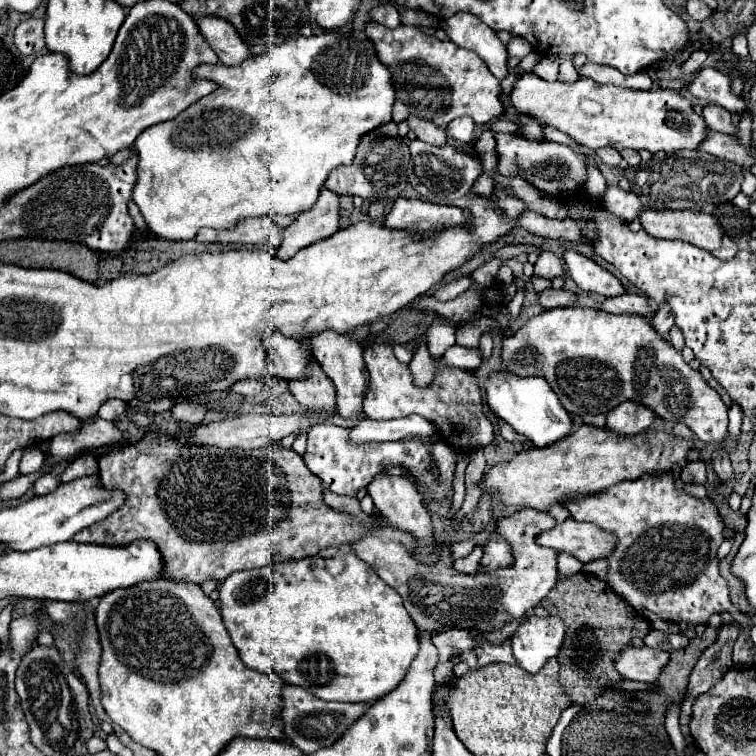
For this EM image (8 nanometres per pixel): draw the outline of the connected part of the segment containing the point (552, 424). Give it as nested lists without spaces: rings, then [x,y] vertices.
[[[495,371],[485,381],[485,395],[491,411],[537,447],[557,443],[571,431],[571,417],[543,377],[517,377],[509,371]]]

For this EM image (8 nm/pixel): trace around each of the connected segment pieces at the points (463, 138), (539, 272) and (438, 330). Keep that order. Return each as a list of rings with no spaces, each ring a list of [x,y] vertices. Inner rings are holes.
[[[467,117],[455,119],[449,123],[447,131],[453,135],[453,139],[461,141],[461,143],[473,143],[473,131],[475,131],[475,123],[471,123]]]
[[[543,251],[535,263],[535,277],[545,277],[545,279],[553,279],[553,277],[563,277],[563,263],[557,255]]]
[[[435,319],[431,323],[431,329],[429,329],[431,355],[443,357],[443,351],[447,351],[455,343],[455,327],[457,323],[453,323],[451,319]]]

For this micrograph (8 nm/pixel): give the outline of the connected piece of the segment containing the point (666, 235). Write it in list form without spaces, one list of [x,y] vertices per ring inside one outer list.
[[[643,209],[639,211],[639,221],[643,229],[657,239],[679,239],[707,251],[717,249],[724,235],[717,219],[703,211]]]

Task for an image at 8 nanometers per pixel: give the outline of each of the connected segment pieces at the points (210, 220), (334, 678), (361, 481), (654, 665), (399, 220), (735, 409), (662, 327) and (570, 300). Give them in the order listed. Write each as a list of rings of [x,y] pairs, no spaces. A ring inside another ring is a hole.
[[[345,25],[345,33],[327,31],[323,35],[277,43],[263,55],[249,57],[235,67],[199,65],[193,75],[213,79],[219,83],[219,89],[189,105],[183,115],[147,127],[134,143],[139,159],[137,183],[131,191],[131,199],[137,203],[151,233],[169,241],[195,239],[203,227],[233,229],[247,217],[263,217],[273,213],[299,215],[311,209],[329,173],[339,165],[353,163],[361,137],[389,123],[395,103],[393,77],[389,69],[379,61],[371,41],[367,49],[365,29],[353,29],[349,25]],[[233,111],[239,111],[239,115],[251,123],[251,131],[247,131],[239,143],[231,143],[231,147],[215,147],[227,141],[237,141],[241,135],[245,123]]]
[[[353,553],[307,557],[263,569],[239,571],[221,583],[221,617],[243,663],[275,673],[285,683],[303,687],[323,701],[373,703],[393,691],[419,651],[419,629],[403,607],[399,593]]]
[[[319,425],[311,427],[307,433],[307,453],[303,455],[307,467],[311,473],[315,473],[321,483],[337,493],[337,495],[349,495],[355,497],[359,489],[367,487],[377,473],[381,473],[385,467],[401,465],[407,471],[407,477],[423,487],[423,495],[431,501],[443,501],[445,497],[453,497],[453,479],[455,479],[455,461],[451,463],[451,473],[447,475],[433,475],[433,457],[431,449],[423,441],[391,441],[391,443],[361,443],[353,445],[349,439],[349,429],[341,425]]]
[[[625,647],[615,657],[615,669],[623,679],[653,683],[667,665],[669,653],[651,647]]]
[[[397,197],[389,213],[385,215],[385,227],[409,229],[409,231],[439,231],[443,227],[465,225],[467,215],[455,205],[435,205],[421,199]]]
[[[733,403],[731,409],[729,409],[729,437],[731,437],[733,441],[737,441],[739,435],[741,435],[741,421],[743,421],[741,407]]]
[[[667,303],[659,305],[659,309],[657,309],[657,311],[655,311],[655,315],[651,317],[651,323],[653,323],[655,331],[659,331],[659,335],[661,335],[661,337],[667,337],[667,333],[669,333],[669,329],[671,329],[671,325],[675,323],[675,317],[673,317],[673,313],[671,313],[671,309],[669,309],[669,305],[667,305]]]
[[[545,289],[541,293],[537,293],[537,303],[543,309],[555,309],[555,307],[567,307],[575,303],[575,295],[571,291],[563,291],[563,289]]]

